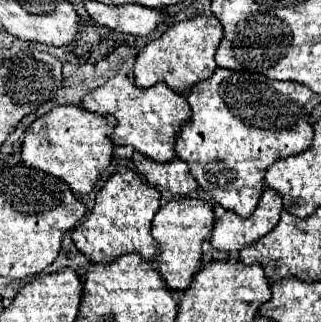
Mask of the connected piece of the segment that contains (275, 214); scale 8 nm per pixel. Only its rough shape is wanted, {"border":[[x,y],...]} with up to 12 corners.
{"border":[[265,188],[255,212],[231,210],[215,222],[211,244],[235,252],[279,222],[279,192]]}

